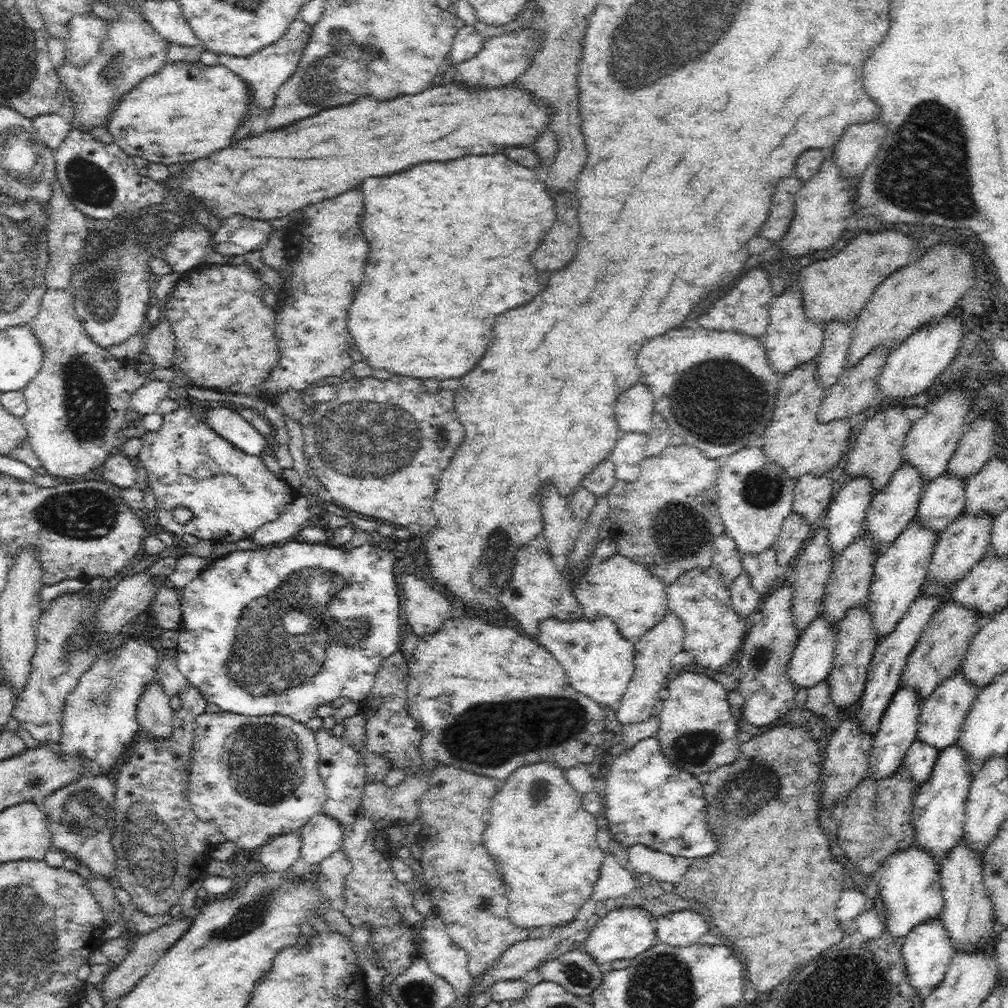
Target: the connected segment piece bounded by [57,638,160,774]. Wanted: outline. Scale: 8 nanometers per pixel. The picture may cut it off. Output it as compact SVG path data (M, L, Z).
M126 638L119 657L98 662L68 696L62 720L63 733L57 744L66 751L83 751L91 758L92 770L88 774L108 773L120 756L124 756L130 740L138 734L136 702L144 682L155 678L159 655L150 643Z

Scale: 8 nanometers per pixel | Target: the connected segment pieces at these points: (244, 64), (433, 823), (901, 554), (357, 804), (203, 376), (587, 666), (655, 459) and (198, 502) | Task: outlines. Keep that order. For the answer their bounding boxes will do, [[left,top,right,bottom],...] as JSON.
[[218,16,315,110],[413,766,531,978],[867,517,940,637],[313,727,365,826],[161,262,280,396],[532,617,635,707],[607,443,724,584],[139,407,296,543]]

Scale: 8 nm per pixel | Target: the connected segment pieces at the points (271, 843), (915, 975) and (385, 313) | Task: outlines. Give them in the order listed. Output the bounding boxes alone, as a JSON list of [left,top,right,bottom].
[[261,828,302,870],[899,916,955,988],[348,152,556,379]]

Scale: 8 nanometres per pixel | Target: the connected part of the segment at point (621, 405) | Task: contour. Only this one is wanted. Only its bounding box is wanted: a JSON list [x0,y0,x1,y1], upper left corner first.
[614,380,655,433]

